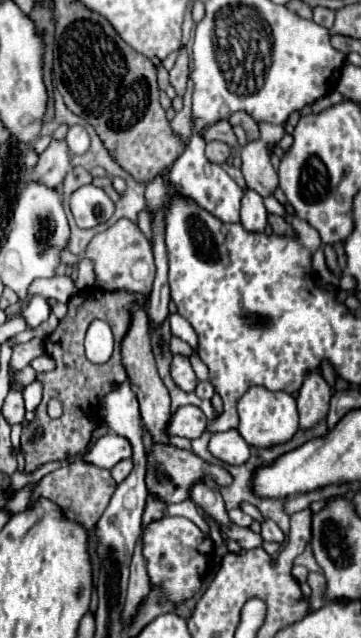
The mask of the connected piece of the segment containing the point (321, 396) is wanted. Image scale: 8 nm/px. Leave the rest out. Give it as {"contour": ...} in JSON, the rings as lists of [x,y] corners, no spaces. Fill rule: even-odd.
{"contour":[[[310,373],[298,393],[298,413],[300,413],[300,429],[310,429],[318,421],[322,421],[330,409],[330,387],[322,379],[322,375]]]}

